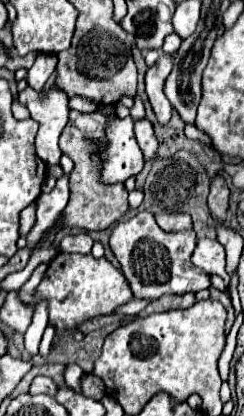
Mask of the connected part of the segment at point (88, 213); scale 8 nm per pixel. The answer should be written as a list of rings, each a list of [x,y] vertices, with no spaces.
[[[94,111],[94,113],[70,113],[70,123],[62,131],[60,149],[74,161],[74,169],[68,175],[70,181],[70,201],[62,213],[62,229],[76,227],[76,229],[108,229],[118,223],[128,211],[128,191],[124,183],[106,185],[102,183],[102,149],[106,149],[106,121],[108,115]]]

